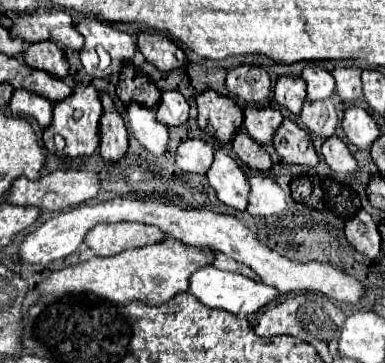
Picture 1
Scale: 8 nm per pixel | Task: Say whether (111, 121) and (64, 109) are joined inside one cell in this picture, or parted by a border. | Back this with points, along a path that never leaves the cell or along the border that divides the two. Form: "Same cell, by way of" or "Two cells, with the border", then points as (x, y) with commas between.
Two cells, with the border (97, 154), (100, 142), (99, 120), (103, 115), (103, 107), (99, 96), (100, 92)

